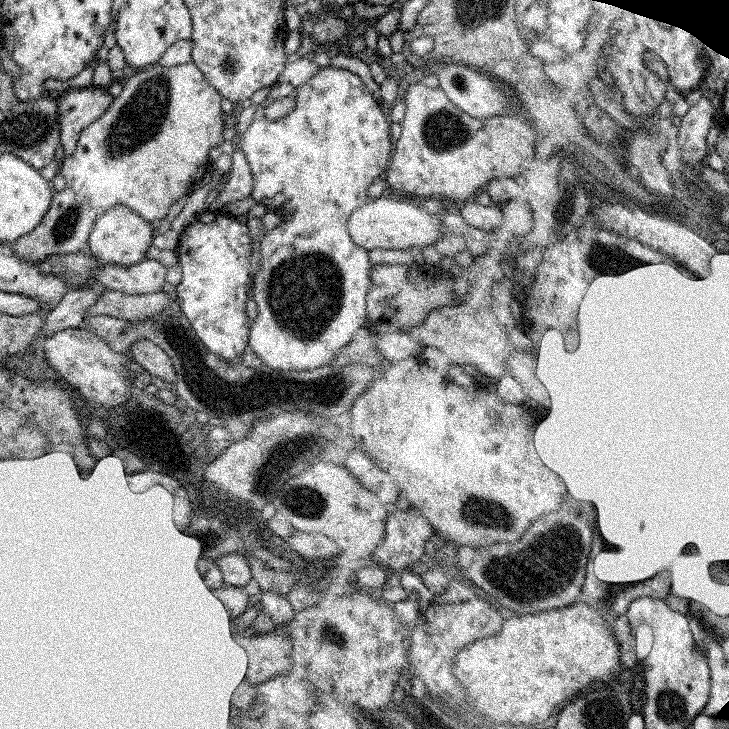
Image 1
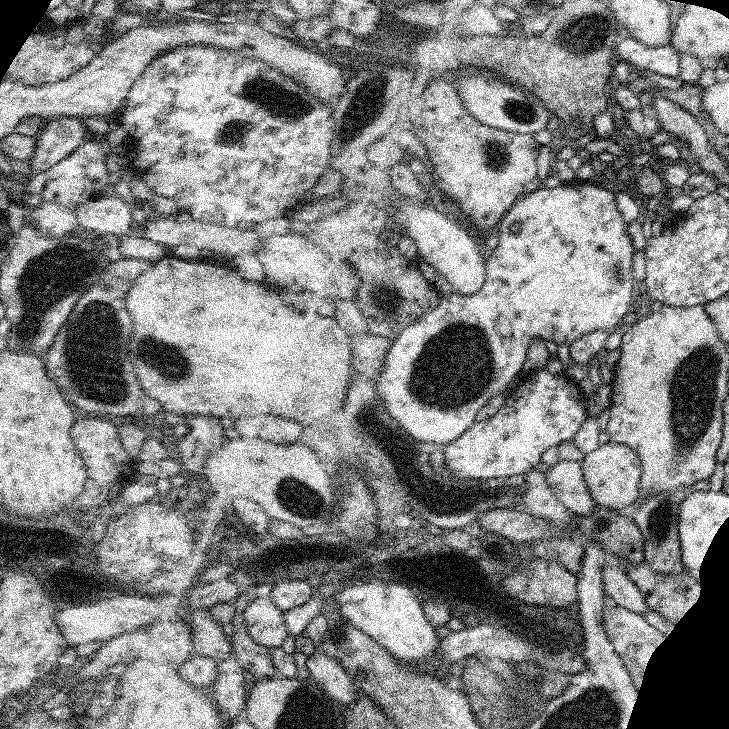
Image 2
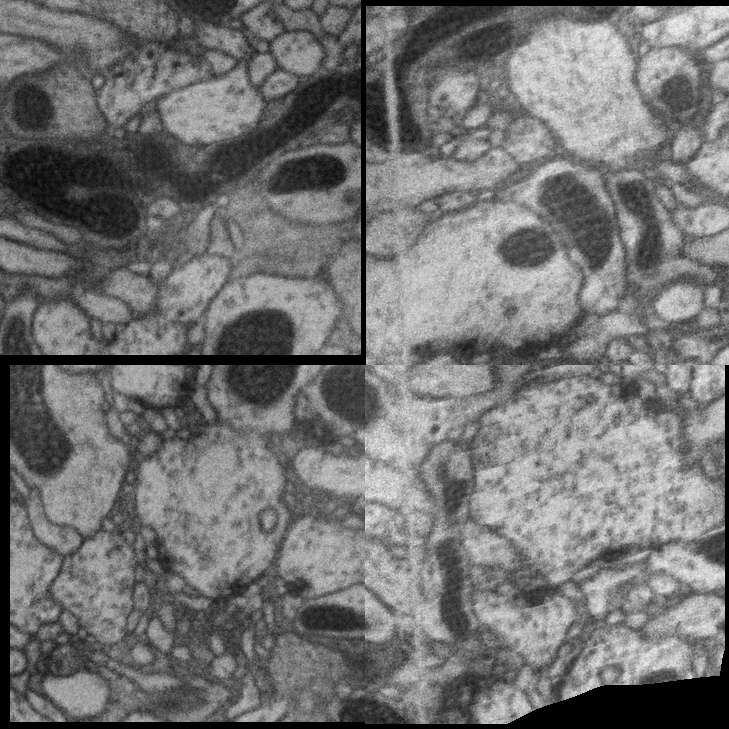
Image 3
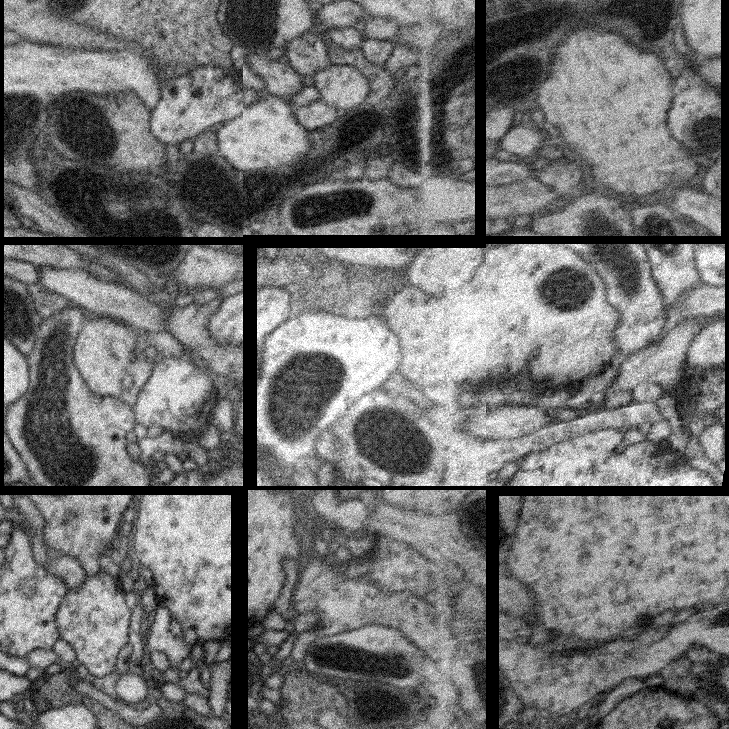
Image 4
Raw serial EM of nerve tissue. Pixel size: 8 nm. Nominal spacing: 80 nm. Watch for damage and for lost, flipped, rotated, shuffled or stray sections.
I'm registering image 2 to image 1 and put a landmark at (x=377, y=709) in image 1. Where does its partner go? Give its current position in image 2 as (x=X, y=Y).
(x=89, y=572)

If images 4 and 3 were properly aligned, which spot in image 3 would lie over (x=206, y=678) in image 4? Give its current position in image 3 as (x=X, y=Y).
(x=212, y=637)

